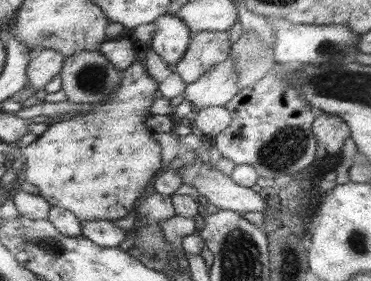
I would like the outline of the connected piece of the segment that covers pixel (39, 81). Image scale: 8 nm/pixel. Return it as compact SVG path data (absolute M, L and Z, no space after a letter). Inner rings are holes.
M45 48L43 51L32 54L27 63L27 86L29 90L37 91L43 89L52 77L61 71L64 57L58 51Z

